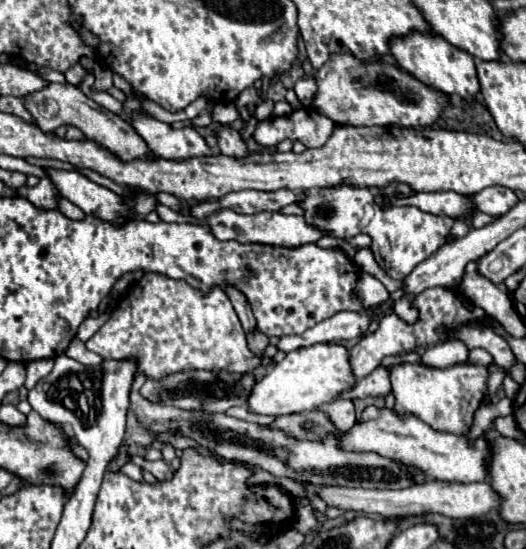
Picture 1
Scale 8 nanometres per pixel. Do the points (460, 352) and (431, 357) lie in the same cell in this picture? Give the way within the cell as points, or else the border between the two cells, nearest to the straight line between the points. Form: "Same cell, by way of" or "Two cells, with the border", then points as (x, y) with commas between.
Same cell, by way of (445, 354)

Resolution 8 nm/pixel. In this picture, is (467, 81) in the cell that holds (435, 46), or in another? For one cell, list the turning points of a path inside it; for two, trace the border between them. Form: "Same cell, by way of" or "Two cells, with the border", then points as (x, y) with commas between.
Same cell, by way of (460, 80)

